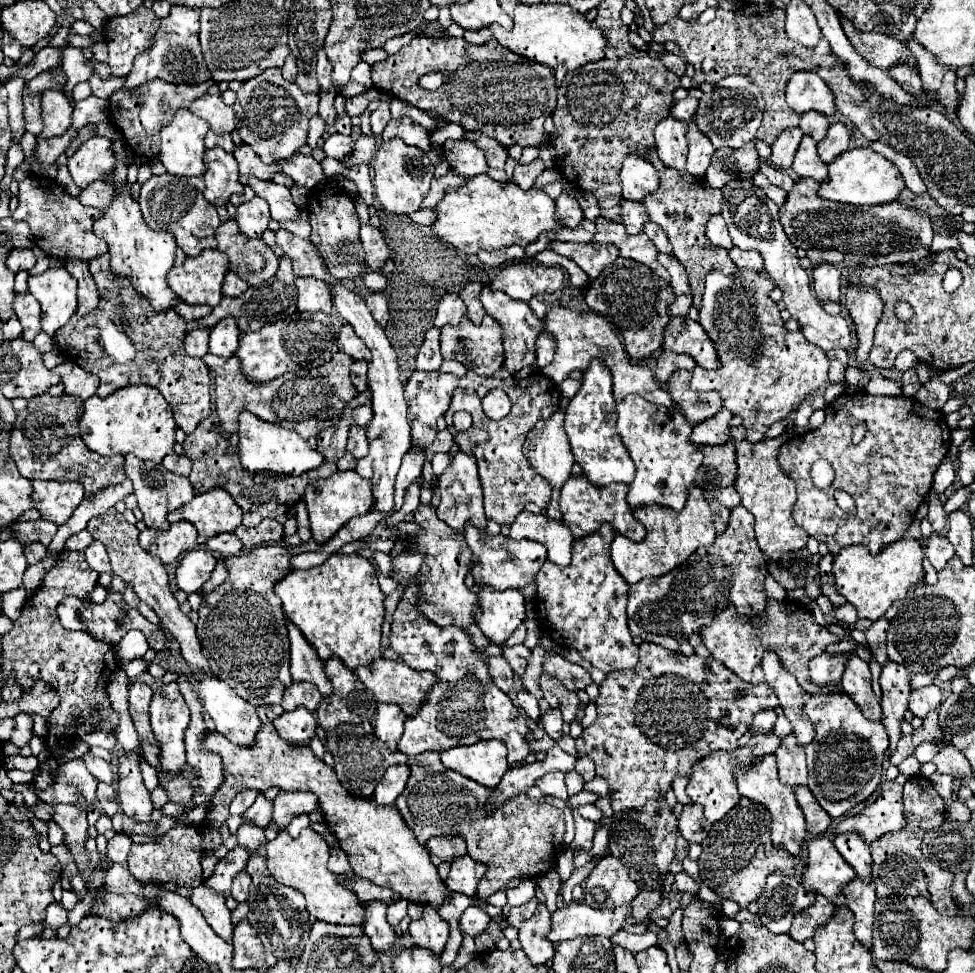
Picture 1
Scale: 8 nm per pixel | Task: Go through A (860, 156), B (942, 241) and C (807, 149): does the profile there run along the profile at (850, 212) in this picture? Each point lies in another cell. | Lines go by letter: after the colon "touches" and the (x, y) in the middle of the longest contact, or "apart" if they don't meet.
A: touches (850, 203)
B: touches (932, 240)
C: touches (811, 178)

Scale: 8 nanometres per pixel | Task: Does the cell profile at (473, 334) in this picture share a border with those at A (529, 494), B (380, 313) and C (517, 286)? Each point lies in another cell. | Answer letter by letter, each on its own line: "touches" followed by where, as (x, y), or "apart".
A: touches (480, 374)
B: apart
C: apart

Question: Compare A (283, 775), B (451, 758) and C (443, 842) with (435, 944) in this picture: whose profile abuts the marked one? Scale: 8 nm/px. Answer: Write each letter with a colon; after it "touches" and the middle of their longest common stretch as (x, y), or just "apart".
A: touches (431, 906)
B: apart
C: apart

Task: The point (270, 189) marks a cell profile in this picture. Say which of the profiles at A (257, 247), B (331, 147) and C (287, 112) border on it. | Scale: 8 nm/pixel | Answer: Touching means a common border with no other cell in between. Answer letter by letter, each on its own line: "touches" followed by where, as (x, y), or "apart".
A: apart
B: apart
C: apart

